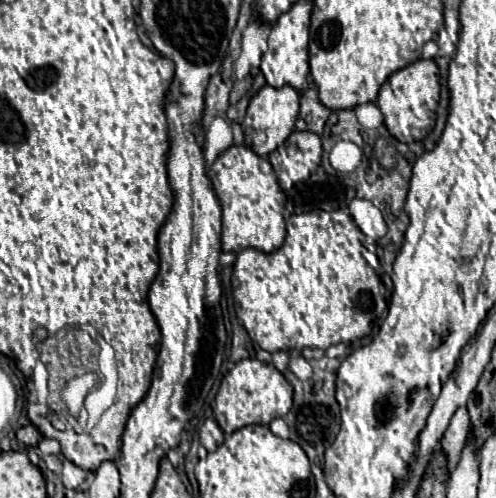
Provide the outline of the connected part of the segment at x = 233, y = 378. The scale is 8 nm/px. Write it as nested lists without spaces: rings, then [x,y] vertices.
[[[247,358],[235,364],[235,368],[221,380],[215,396],[215,420],[225,434],[231,434],[249,424],[267,426],[273,418],[283,418],[293,406],[293,388],[285,376],[271,364]]]

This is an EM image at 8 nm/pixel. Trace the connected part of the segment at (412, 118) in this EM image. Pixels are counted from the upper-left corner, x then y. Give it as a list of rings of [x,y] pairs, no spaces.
[[[417,60],[387,78],[379,92],[379,108],[385,116],[385,126],[389,128],[391,136],[399,142],[411,144],[421,142],[431,134],[435,128],[437,106],[439,106],[439,68],[435,60]]]

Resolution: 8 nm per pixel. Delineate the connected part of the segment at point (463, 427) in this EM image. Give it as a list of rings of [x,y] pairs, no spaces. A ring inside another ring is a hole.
[[[459,408],[453,414],[451,424],[449,424],[449,428],[447,428],[447,432],[443,434],[443,440],[441,440],[441,452],[443,452],[443,456],[447,456],[447,472],[449,474],[459,464],[461,452],[463,452],[467,436],[469,436],[469,430],[471,430],[471,422],[469,422],[469,416],[467,416],[467,408]]]

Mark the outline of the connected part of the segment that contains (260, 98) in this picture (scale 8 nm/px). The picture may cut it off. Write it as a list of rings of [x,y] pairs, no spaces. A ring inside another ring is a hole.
[[[265,84],[251,100],[247,106],[247,114],[243,120],[243,132],[245,132],[245,144],[257,152],[259,156],[267,156],[271,154],[277,146],[281,146],[287,136],[293,132],[295,128],[295,120],[299,116],[299,92],[295,88],[291,88],[289,84],[285,84],[283,88],[271,88],[269,84]]]

